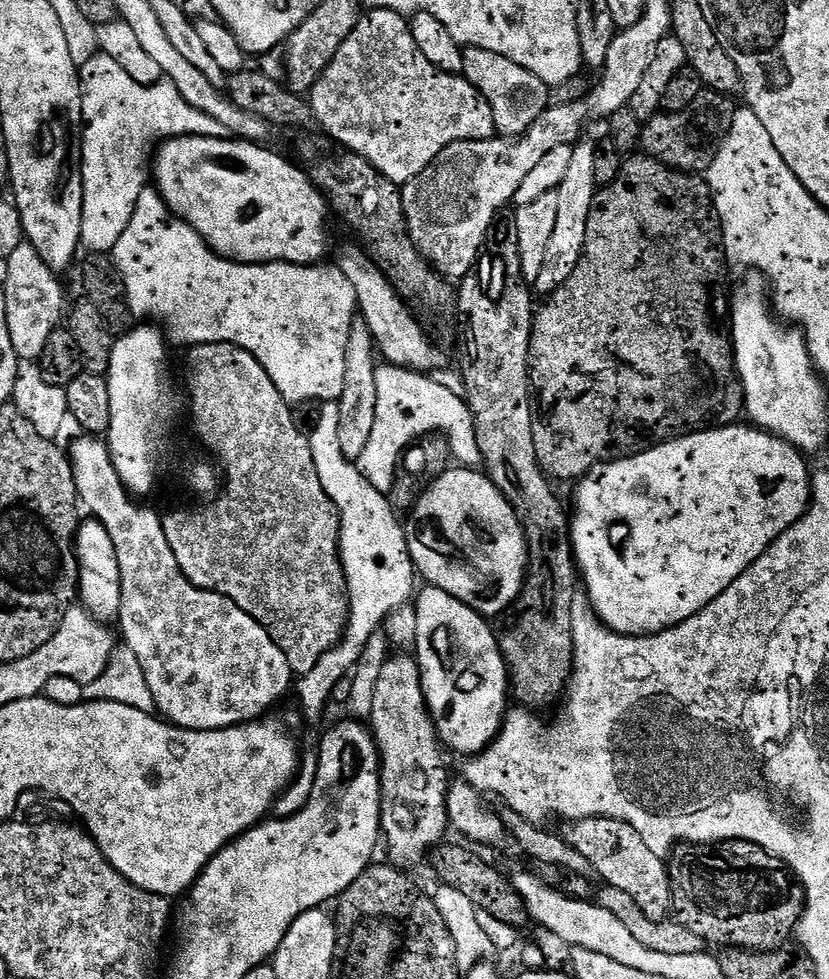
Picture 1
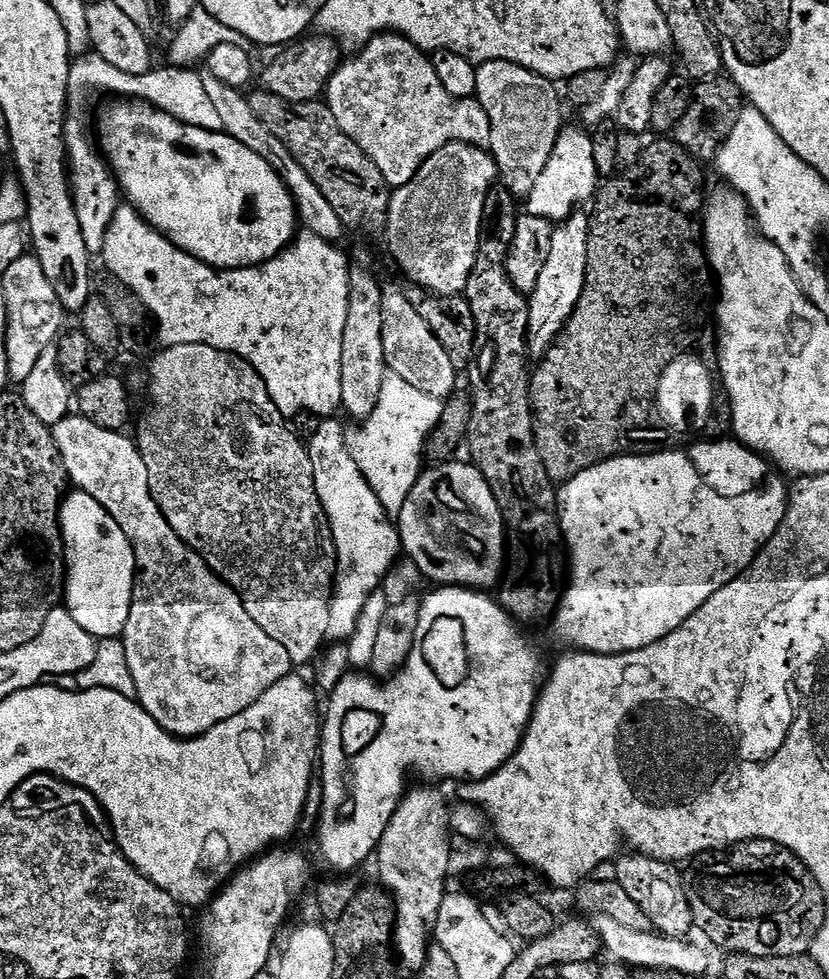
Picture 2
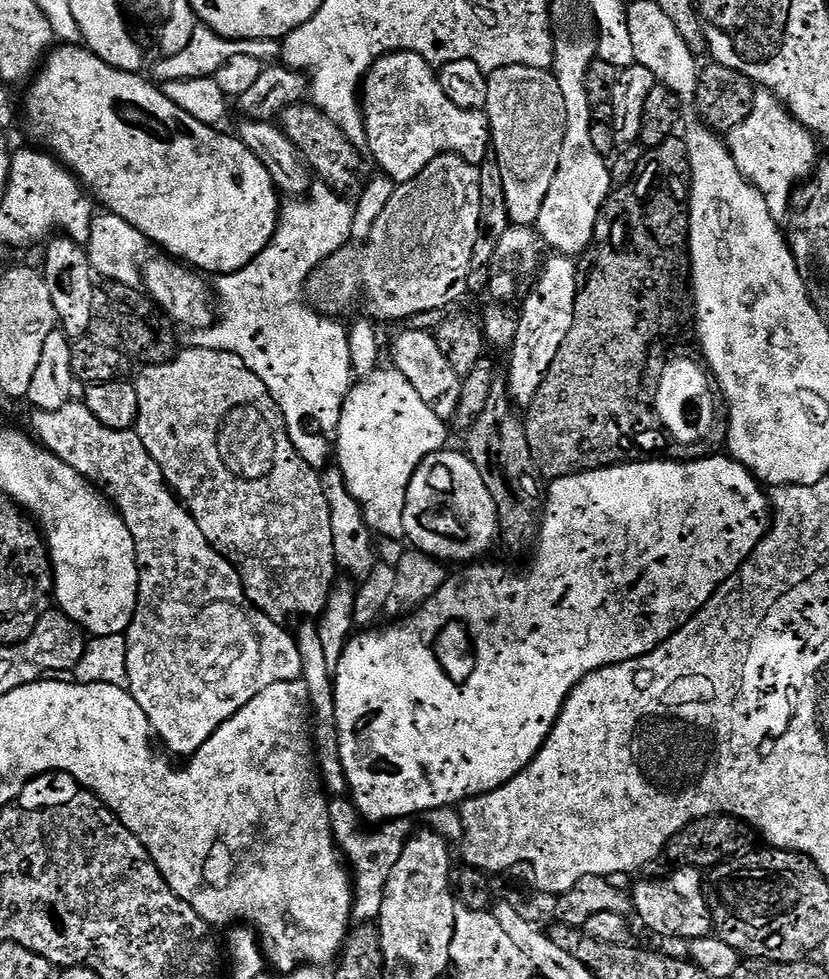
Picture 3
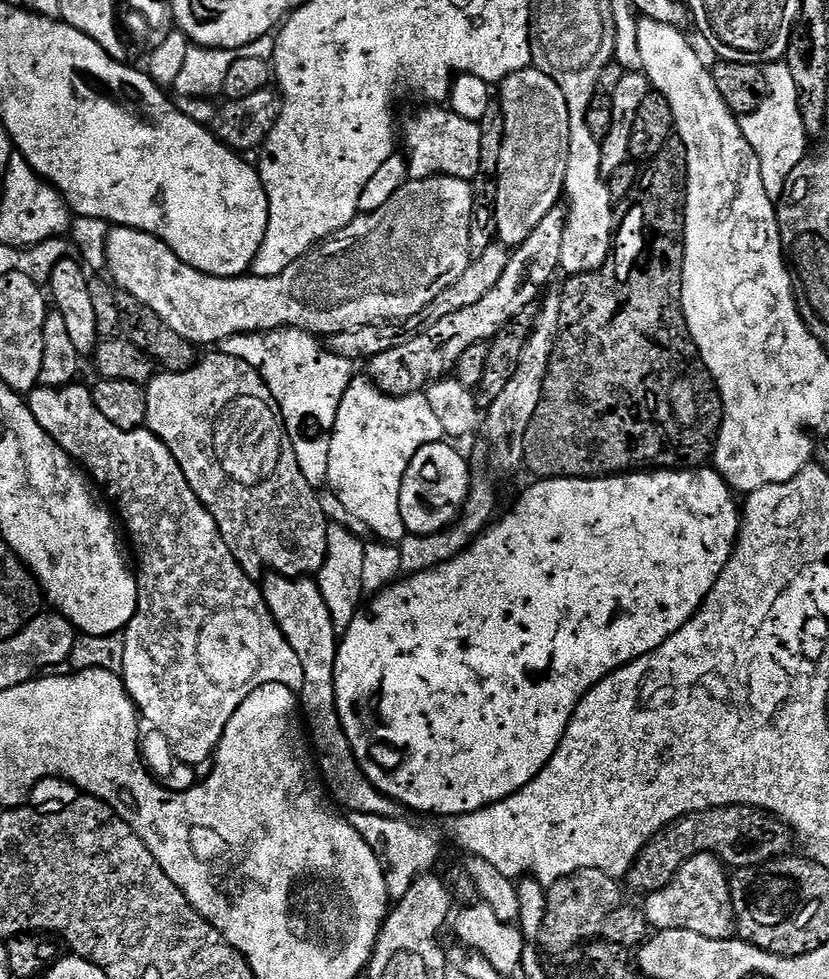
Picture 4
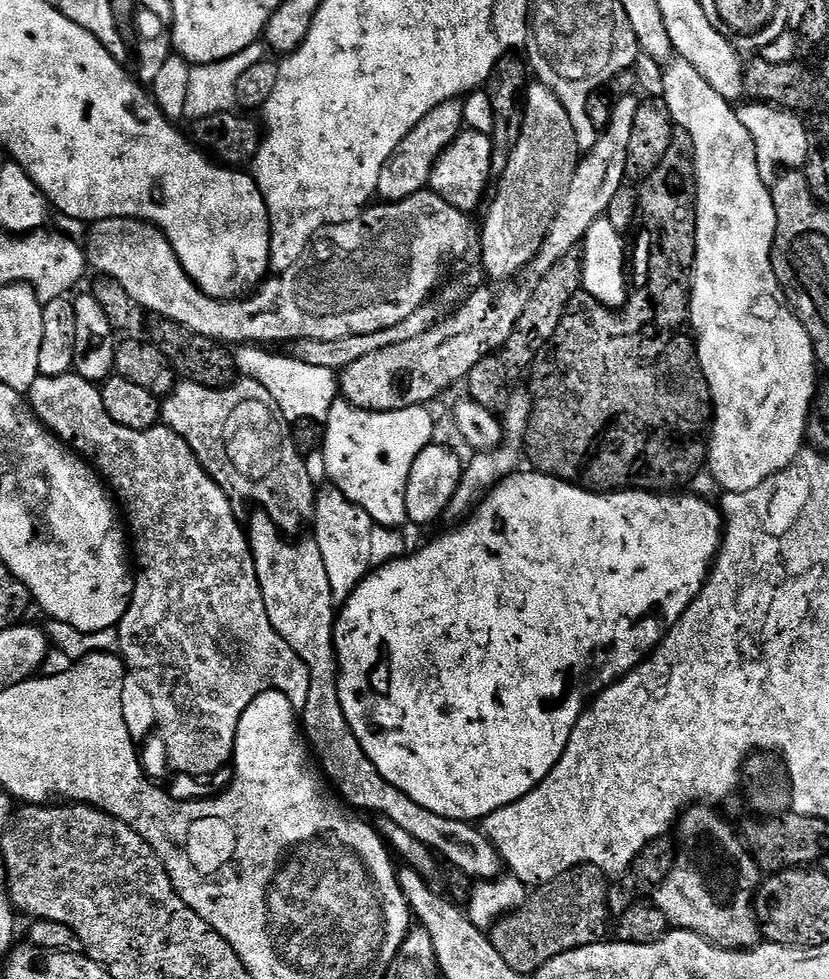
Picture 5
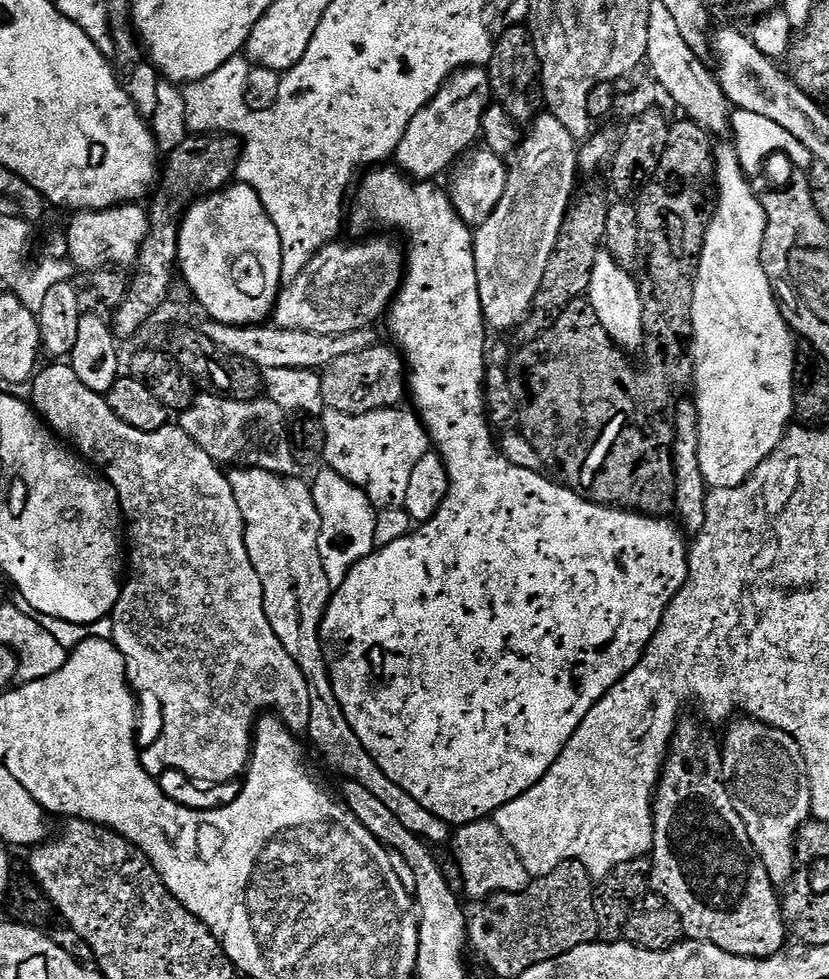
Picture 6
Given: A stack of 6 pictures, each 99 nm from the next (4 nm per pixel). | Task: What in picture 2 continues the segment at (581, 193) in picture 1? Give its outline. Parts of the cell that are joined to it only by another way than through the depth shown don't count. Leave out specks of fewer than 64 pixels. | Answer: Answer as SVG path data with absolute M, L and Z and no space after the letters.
M576 210L568 219L559 221L553 227L550 238L550 250L546 262L542 262L542 272L538 282L527 297L528 301L528 355L532 358L543 358L550 346L568 325L578 304L578 298L586 282L586 262L588 261L588 225L589 213Z

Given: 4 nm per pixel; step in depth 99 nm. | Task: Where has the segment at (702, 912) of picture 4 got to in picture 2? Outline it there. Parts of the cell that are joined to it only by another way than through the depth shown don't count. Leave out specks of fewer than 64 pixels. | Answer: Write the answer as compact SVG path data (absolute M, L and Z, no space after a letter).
M639 854L628 855L632 856L621 855L615 861L617 864L614 879L622 886L622 890L626 890L626 894L630 894L630 898L634 898L634 902L638 902L642 914L650 918L653 929L661 936L669 936L675 940L687 937L687 932L693 931L694 925L681 873L675 872L672 869L675 867L667 860L656 860L652 856Z

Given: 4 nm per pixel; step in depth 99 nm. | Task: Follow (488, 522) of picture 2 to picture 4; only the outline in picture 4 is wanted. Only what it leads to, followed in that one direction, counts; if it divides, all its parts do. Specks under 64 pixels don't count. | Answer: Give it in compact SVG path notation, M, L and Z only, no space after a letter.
M451 443L427 444L414 454L406 474L402 478L402 498L400 509L402 510L402 522L406 522L406 530L413 536L422 534L438 534L444 528L450 528L455 524L460 512L464 509L464 503L468 498L468 488L472 485L470 464L456 448L451 448Z

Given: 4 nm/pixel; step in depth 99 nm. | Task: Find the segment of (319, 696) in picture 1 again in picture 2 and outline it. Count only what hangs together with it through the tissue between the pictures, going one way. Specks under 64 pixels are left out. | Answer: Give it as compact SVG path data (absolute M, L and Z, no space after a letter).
M326 418L319 421L311 440L307 443L311 465L314 467L315 490L318 491L319 501L326 510L327 520L330 522L331 534L335 542L336 550L336 578L330 604L329 625L327 627L328 640L334 644L349 641L358 622L364 605L371 594L377 591L391 566L402 552L399 529L386 515L384 507L378 501L369 484L366 482L357 463L349 452L346 431L336 418Z

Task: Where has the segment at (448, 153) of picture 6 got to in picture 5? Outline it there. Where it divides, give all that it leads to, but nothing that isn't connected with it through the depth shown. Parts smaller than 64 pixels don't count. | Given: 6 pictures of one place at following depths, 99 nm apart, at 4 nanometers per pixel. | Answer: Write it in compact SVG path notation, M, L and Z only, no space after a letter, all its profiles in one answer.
M459 99L448 100L442 106L435 107L430 114L426 114L395 148L394 154L386 160L386 165L382 166L376 187L377 195L388 203L423 191L437 158L460 135L464 125L464 106Z

